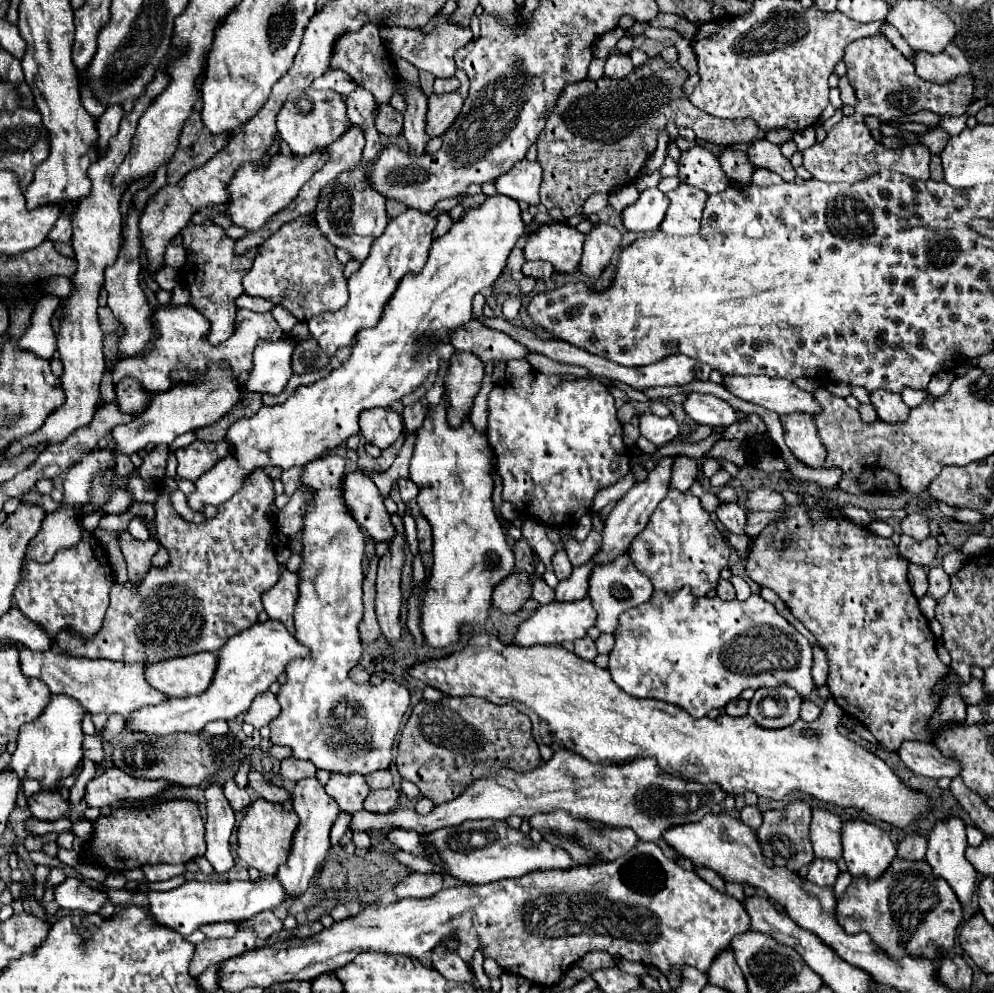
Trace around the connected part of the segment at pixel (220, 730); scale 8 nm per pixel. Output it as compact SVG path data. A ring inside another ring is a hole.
M218 720L214 722L209 722L204 730L204 738L208 738L208 736L217 736L224 735L229 732L229 727L226 721Z

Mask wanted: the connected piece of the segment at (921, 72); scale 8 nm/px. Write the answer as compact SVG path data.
M954 44L940 54L918 52L914 58L914 66L916 74L922 80L936 84L946 84L956 76L970 76L970 62L964 56L964 52Z

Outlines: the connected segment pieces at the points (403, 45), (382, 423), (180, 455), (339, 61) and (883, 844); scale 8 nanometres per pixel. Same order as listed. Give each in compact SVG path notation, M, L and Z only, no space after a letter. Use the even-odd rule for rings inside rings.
M448 16L440 18L436 24L436 32L432 36L422 34L420 30L412 30L412 28L380 28L380 36L386 44L386 48L390 50L390 54L396 54L404 60L408 60L410 64L414 64L418 70L426 70L432 72L438 78L450 78L456 72L456 64L454 64L454 52L462 46L466 46L472 40L472 30L454 24Z
M364 410L360 412L360 434L366 438L368 444L378 448L390 448L400 434L404 434L402 416L394 410Z
M196 440L190 446L176 450L175 456L178 461L176 478L196 481L218 460L228 458L232 454L234 454L234 446L228 440L220 440L220 442Z
M364 26L358 32L348 32L348 36L342 36L336 42L336 52L330 62L332 68L344 70L358 86L368 88L372 96L376 98L378 104L388 104L392 92L396 90L396 80L394 80L394 70L390 66L390 58L386 54L386 48L378 36L376 26Z
M850 820L842 824L842 846L844 846L844 860L848 864L848 872L854 878L866 876L870 880L878 880L896 858L896 846L892 844L890 836L884 834L878 826L862 820Z

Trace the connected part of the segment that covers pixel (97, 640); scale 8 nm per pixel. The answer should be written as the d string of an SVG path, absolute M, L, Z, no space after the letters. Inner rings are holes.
M256 468L252 474L248 474L244 478L244 484L242 488L236 492L236 496L232 496L230 500L226 500L224 504L218 506L218 514L214 518L206 518L202 524L194 524L194 522L188 522L184 520L172 506L170 502L170 492L178 490L178 480L176 478L170 478L170 476L164 476L158 484L158 498L154 502L154 508L156 508L156 516L152 520L152 524L156 526L156 536L158 540L168 548L168 554L170 554L170 562L164 566L164 568L156 568L156 566L150 566L150 570L146 572L144 580L140 582L114 582L114 586L110 588L110 608L104 616L104 624L102 628L94 634L94 636L88 636L88 640L84 636L80 636L78 632L72 632L70 628L62 628L62 632L58 632L56 636L56 646L64 652L64 654L70 654L70 656L90 656L90 658L108 658L108 660L114 660L114 662L142 662L142 664L152 664L152 662L162 662L162 660L168 660L168 658L178 658L178 656L188 656L188 654L196 654L196 652L218 652L230 636L242 632L244 628L252 626L256 620L258 620L258 614L262 610L262 602L260 602L260 596L262 592L270 590L278 578L280 578L280 564L276 560L276 550L274 550L274 544L272 544L272 536L276 534L276 518L270 514L270 504L274 502L276 498L276 492L274 492L274 482L268 478L268 474L262 470L262 468ZM178 574L178 580L172 580L172 576Z

